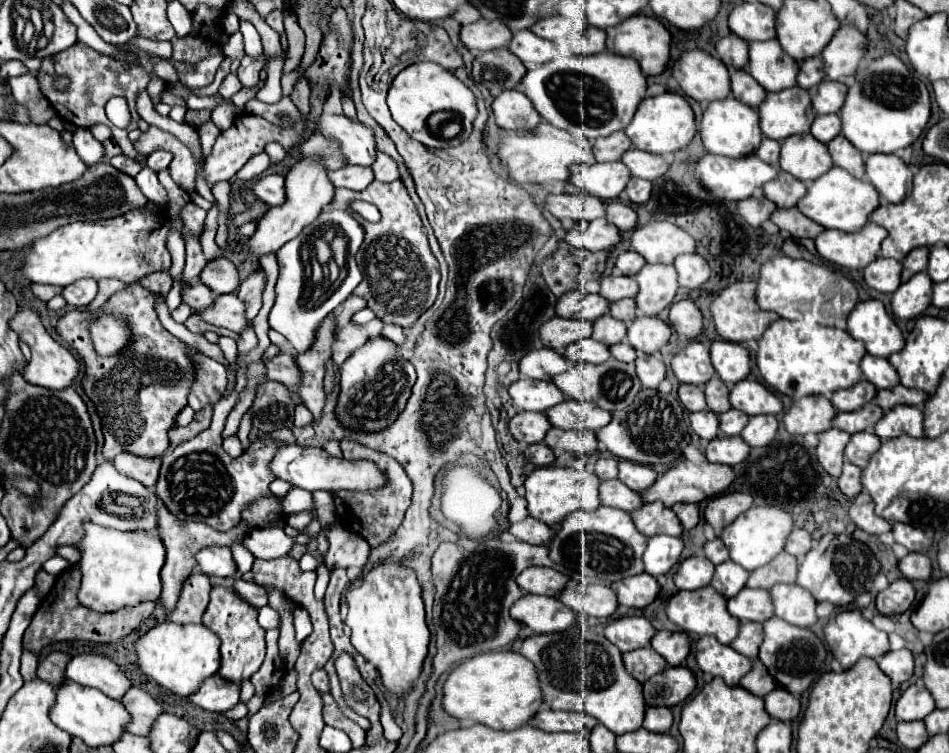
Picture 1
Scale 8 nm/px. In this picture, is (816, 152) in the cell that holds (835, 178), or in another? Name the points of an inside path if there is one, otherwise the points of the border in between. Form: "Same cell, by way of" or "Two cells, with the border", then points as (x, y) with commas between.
Two cells, with the border (808, 185), (810, 185), (810, 183), (813, 183), (817, 178), (820, 178), (826, 171), (829, 171), (832, 167), (834, 167)

